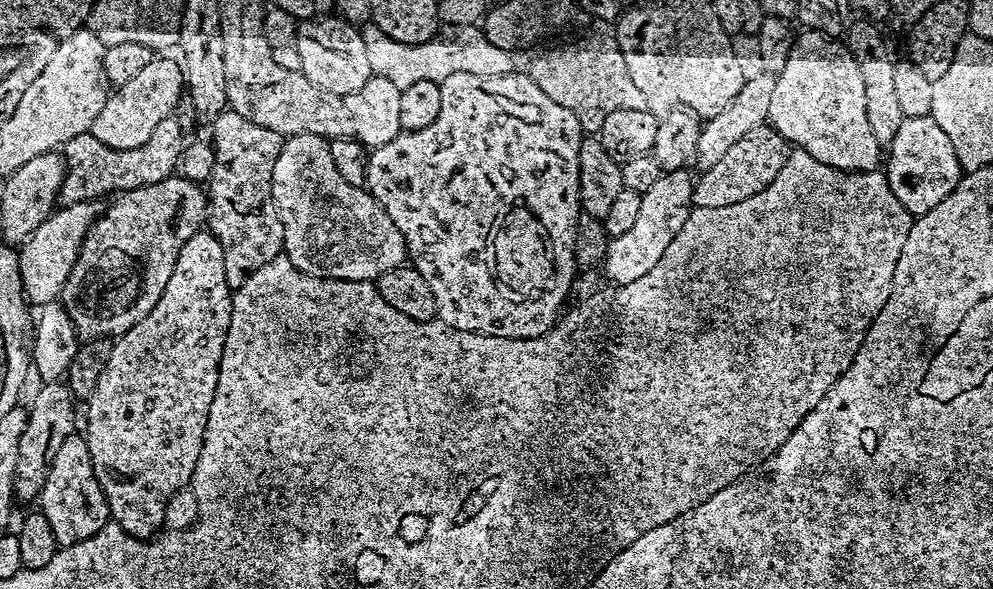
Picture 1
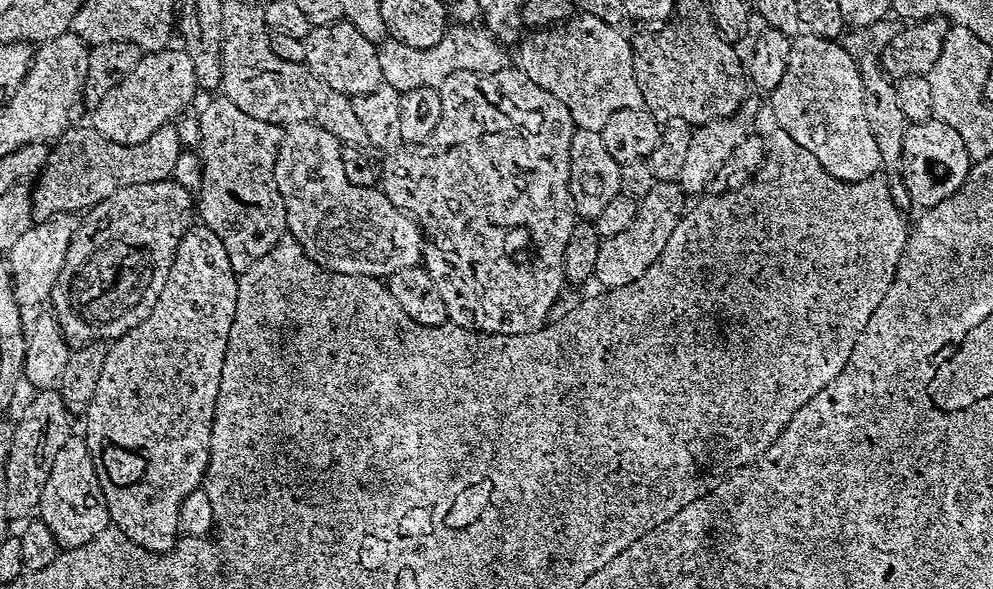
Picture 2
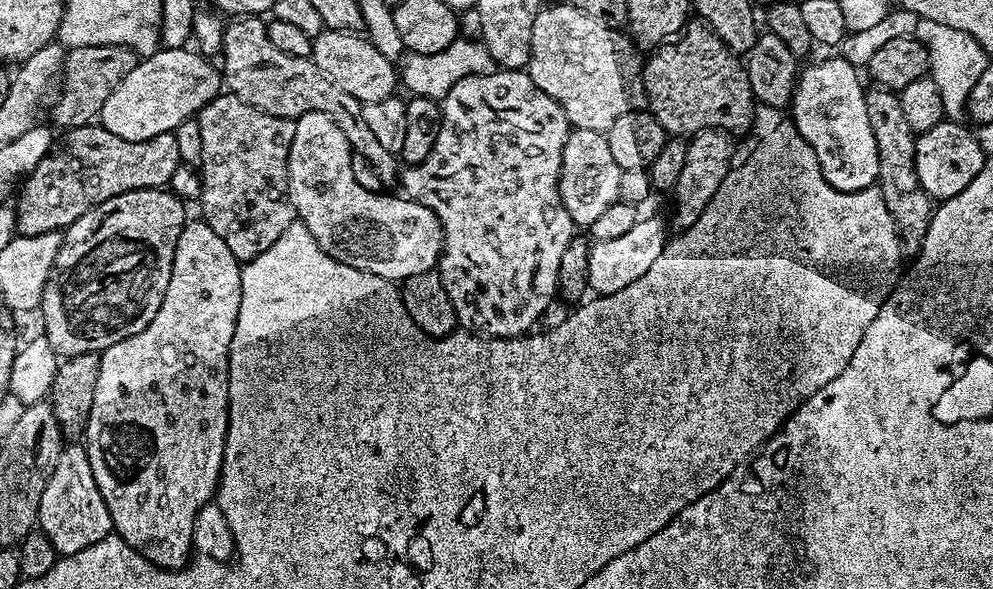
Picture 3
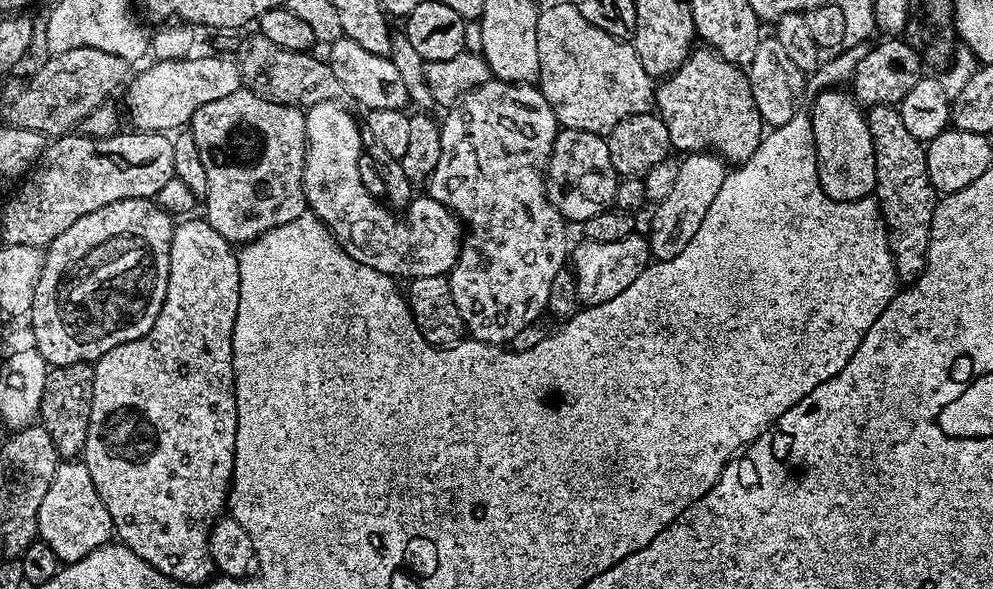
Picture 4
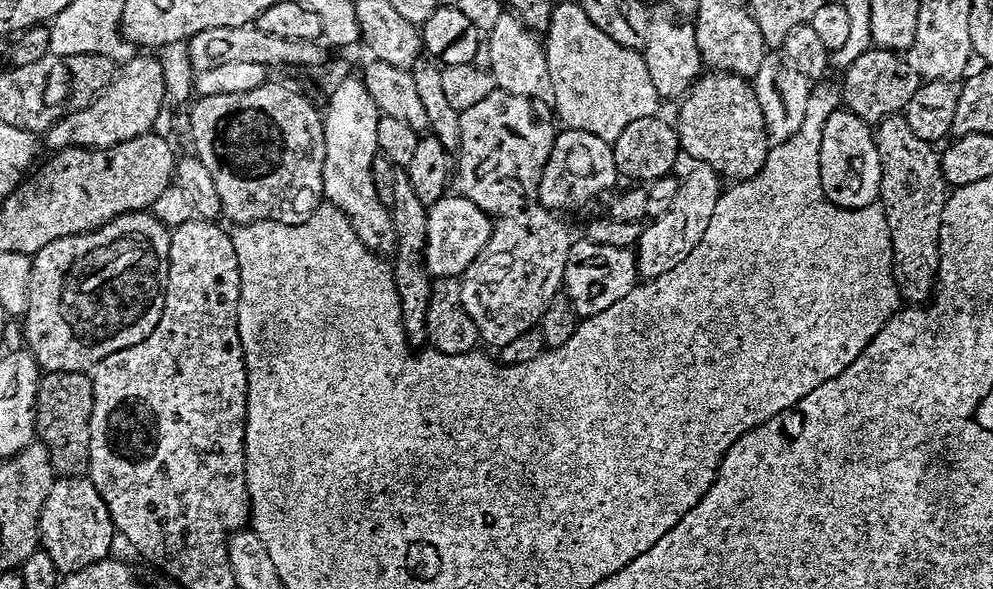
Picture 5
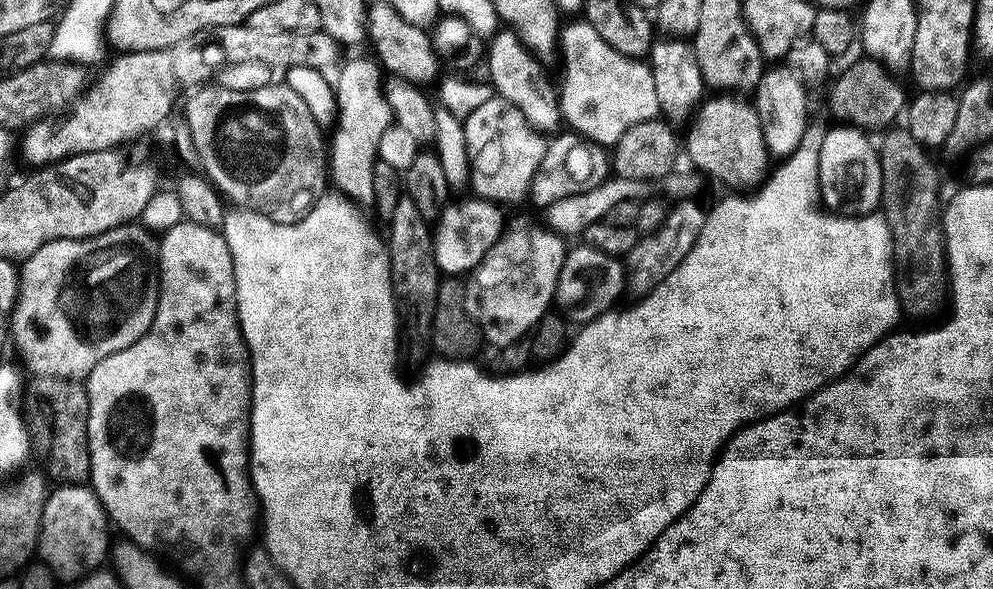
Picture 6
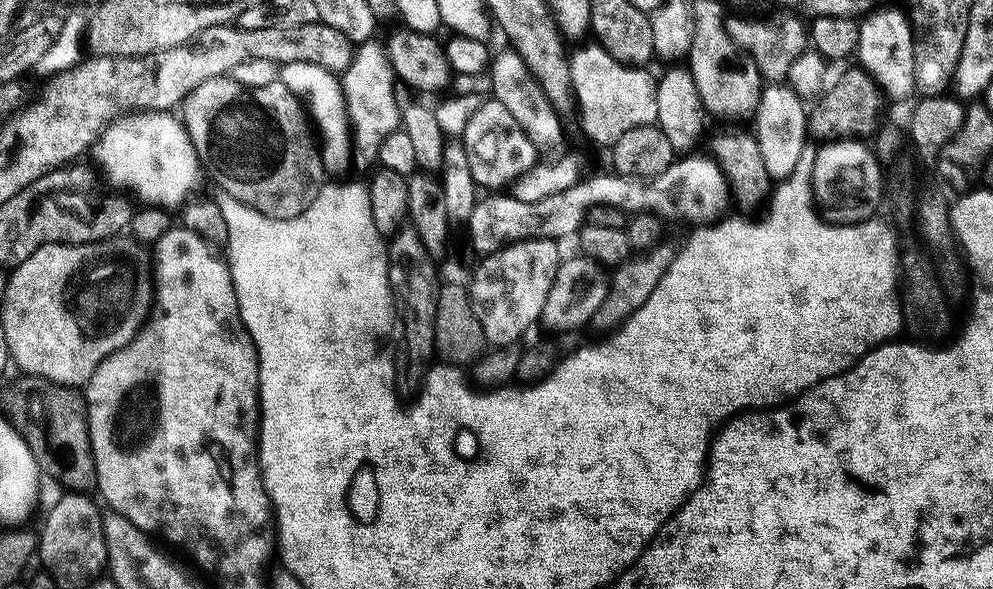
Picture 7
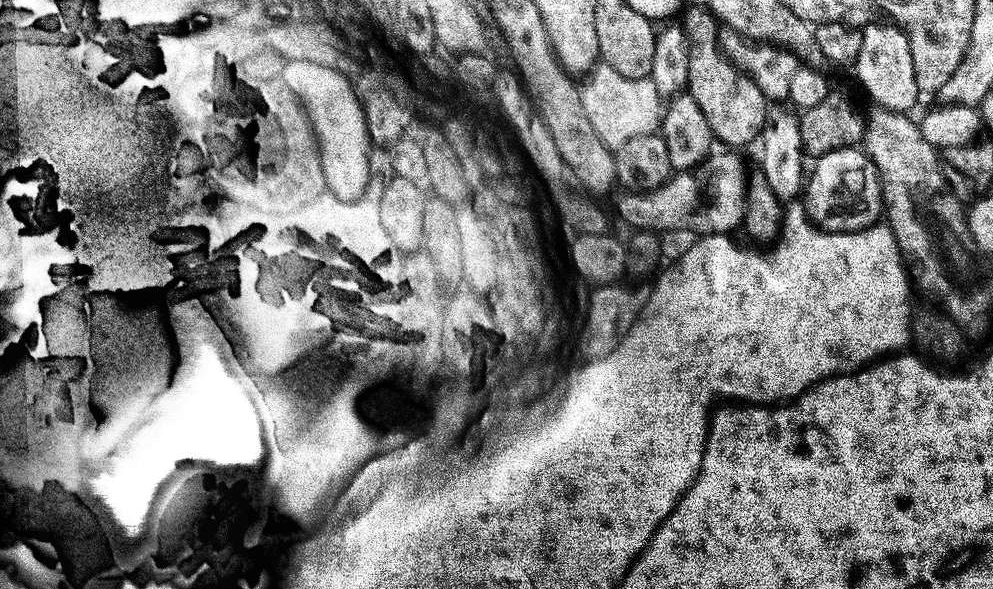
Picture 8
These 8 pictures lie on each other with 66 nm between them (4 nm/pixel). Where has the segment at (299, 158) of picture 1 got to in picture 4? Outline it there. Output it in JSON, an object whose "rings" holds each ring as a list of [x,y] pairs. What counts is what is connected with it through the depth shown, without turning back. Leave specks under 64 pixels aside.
{"rings":[[[343,107],[342,111],[340,112],[313,112],[313,110],[308,108],[304,117],[304,121],[306,122],[306,134],[308,135],[308,148],[304,151],[304,198],[307,207],[310,209],[311,215],[318,217],[319,220],[323,222],[325,228],[327,228],[328,231],[332,233],[332,237],[336,239],[336,243],[344,249],[344,253],[346,253],[350,258],[354,258],[354,262],[358,262],[362,266],[370,266],[370,270],[378,270],[382,274],[386,274],[387,276],[393,278],[401,278],[400,276],[406,275],[408,272],[407,264],[412,267],[411,275],[413,277],[443,276],[451,272],[452,267],[456,264],[456,257],[460,255],[460,249],[462,247],[462,221],[460,217],[446,206],[436,204],[434,208],[436,211],[436,228],[431,228],[431,226],[428,225],[429,201],[427,199],[424,199],[425,201],[420,200],[420,198],[413,199],[412,203],[409,204],[402,216],[404,217],[404,220],[399,220],[401,217],[399,215],[393,214],[391,211],[389,211],[388,208],[385,208],[384,211],[380,212],[380,209],[384,206],[384,204],[381,204],[379,208],[376,208],[376,205],[378,205],[381,201],[377,200],[376,203],[372,204],[372,201],[377,197],[372,196],[371,194],[364,196],[366,188],[364,186],[363,188],[360,188],[362,182],[356,184],[356,173],[359,172],[359,160],[356,158],[356,147],[362,144],[362,137],[360,137],[360,132],[362,136],[362,128],[361,125],[359,128],[359,126],[356,125],[354,121],[352,121],[351,111],[349,111],[347,107]]]}

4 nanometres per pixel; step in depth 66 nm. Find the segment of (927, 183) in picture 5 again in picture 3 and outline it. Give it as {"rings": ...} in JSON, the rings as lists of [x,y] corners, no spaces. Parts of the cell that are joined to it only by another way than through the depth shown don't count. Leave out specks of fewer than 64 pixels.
{"rings":[[[872,88],[867,91],[866,98],[870,130],[873,131],[874,142],[878,149],[879,178],[877,185],[890,216],[894,218],[901,251],[907,257],[912,258],[920,252],[934,211],[931,197],[925,194],[917,180],[916,136],[908,124],[897,93],[889,89]]]}

